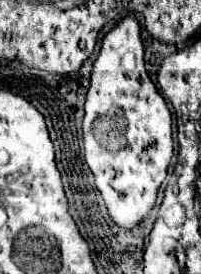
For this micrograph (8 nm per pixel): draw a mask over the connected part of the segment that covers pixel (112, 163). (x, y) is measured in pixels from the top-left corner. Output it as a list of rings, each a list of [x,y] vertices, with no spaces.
[[[125,16],[103,36],[83,118],[85,162],[95,174],[95,184],[113,222],[127,230],[153,208],[173,156],[171,112],[145,70],[143,54],[141,26],[133,16]]]

